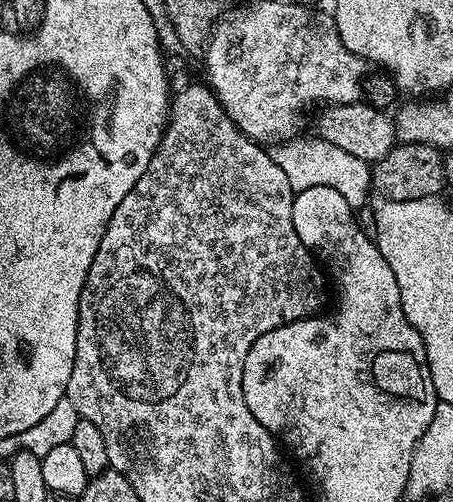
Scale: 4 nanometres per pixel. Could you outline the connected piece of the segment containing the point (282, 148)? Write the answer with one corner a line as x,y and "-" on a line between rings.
292,138
276,143
270,149
270,154
281,166
285,178
289,178
289,186
296,193
301,190
309,190
309,186
329,186
349,202
349,206
356,210
362,210
367,204
367,195
372,195
371,170
372,165
356,155
341,150
329,142
314,138
314,140
299,140

